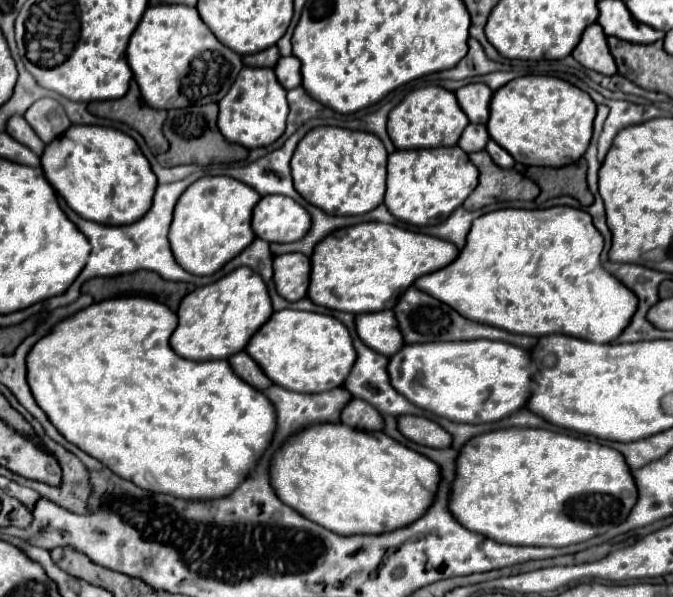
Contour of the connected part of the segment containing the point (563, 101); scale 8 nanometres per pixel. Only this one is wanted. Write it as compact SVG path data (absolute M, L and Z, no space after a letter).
M526 75L512 79L500 87L490 101L488 133L498 145L502 145L518 163L522 165L542 165L542 167L562 167L578 161L592 139L592 123L596 117L596 103L590 95L558 77L546 75Z

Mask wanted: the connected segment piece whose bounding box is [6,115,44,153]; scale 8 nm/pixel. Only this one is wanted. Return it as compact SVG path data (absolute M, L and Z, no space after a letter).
M12 115L10 121L6 123L6 133L12 135L16 141L24 143L26 147L30 147L34 153L42 153L44 143L42 139L34 133L34 129L24 121L22 115Z

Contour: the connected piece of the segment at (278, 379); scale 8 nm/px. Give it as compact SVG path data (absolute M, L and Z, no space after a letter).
M282 309L250 337L246 353L270 377L272 383L298 393L322 393L340 387L354 365L354 347L348 329L332 315Z

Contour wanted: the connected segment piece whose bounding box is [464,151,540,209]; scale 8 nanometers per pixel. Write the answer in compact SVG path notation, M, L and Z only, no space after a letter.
M486 151L470 153L468 157L480 171L480 183L464 201L466 209L480 209L494 201L532 201L540 193L538 185L532 183L528 177L520 175L516 169L502 169L494 165Z

